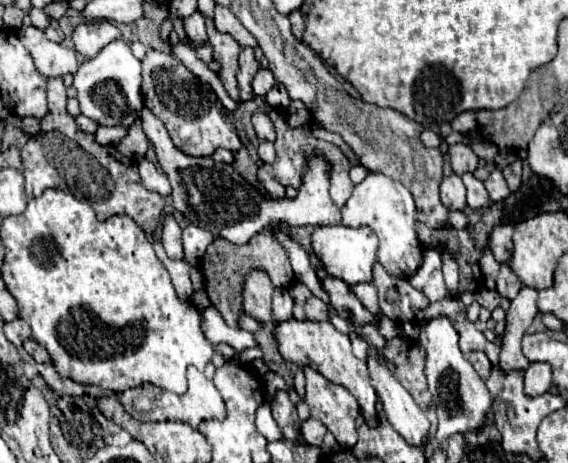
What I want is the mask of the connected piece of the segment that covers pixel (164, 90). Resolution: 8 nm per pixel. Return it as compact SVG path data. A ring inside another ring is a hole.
M153 49L147 51L143 59L141 93L145 107L165 123L175 147L183 153L193 157L205 157L213 155L217 147L229 149L233 153L239 151L241 141L233 117L229 117L211 85L203 83L189 69L185 69L173 53L161 53Z

